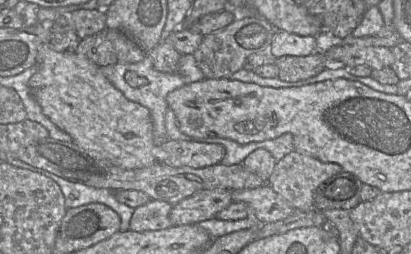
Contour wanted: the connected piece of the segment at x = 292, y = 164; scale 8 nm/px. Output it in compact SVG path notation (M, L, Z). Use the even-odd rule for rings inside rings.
M293 150L276 162L267 184L295 211L314 211L316 189L342 171L336 163L322 162Z

